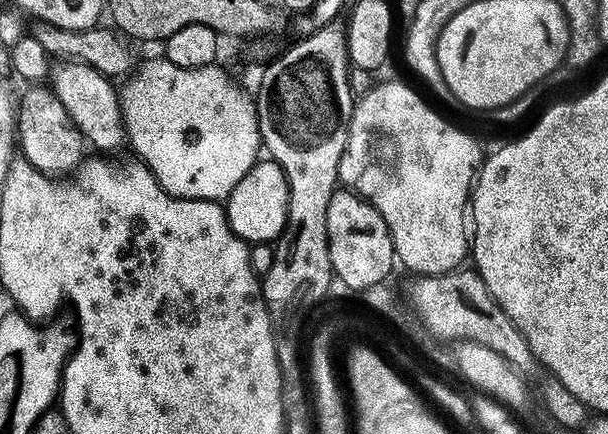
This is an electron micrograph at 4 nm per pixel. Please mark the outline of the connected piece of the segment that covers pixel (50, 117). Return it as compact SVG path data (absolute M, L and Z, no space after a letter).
M35 83L20 96L17 101L17 145L22 156L26 157L37 171L56 179L74 174L83 164L85 138L82 131L75 126L69 112L62 106L61 99L54 88L43 83Z

